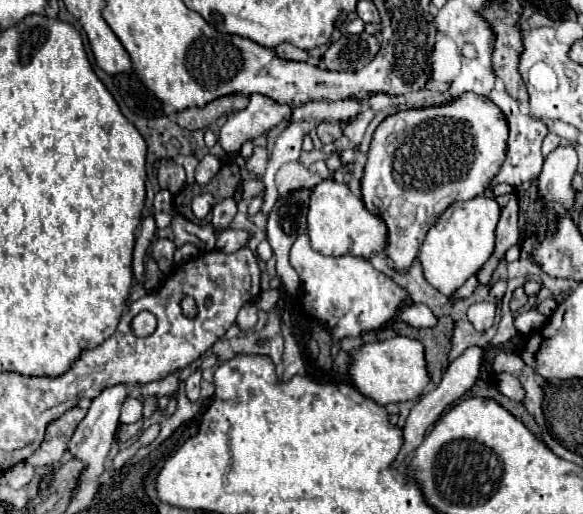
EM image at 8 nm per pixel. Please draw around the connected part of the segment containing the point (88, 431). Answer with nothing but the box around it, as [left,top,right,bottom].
[69,384,127,486]

